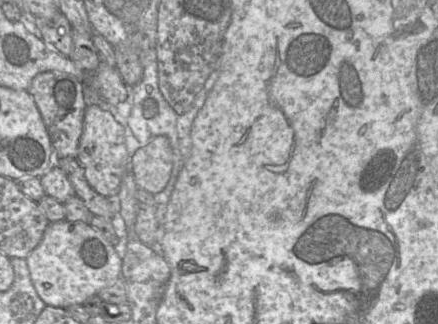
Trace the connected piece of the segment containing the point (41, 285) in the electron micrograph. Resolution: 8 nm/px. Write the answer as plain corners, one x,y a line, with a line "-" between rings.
61,220
49,222
39,244
26,257
31,281
38,296
52,307
67,308
82,305
89,297
98,295
105,287
121,277
122,259
114,246
89,223

